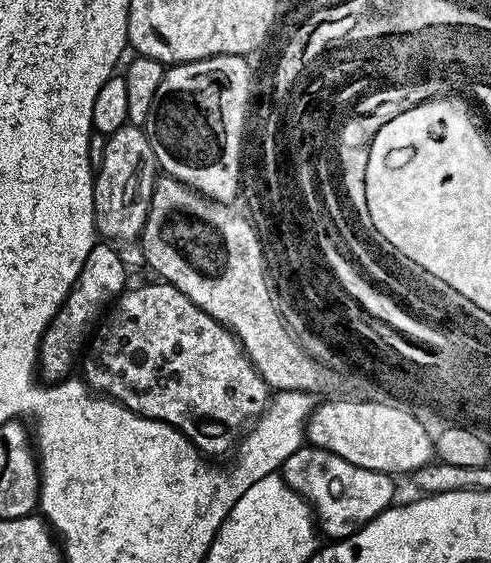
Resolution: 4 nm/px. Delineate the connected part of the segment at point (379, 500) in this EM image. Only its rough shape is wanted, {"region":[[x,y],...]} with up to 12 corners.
{"region":[[321,447],[284,462],[329,540],[393,506],[393,476]]}

